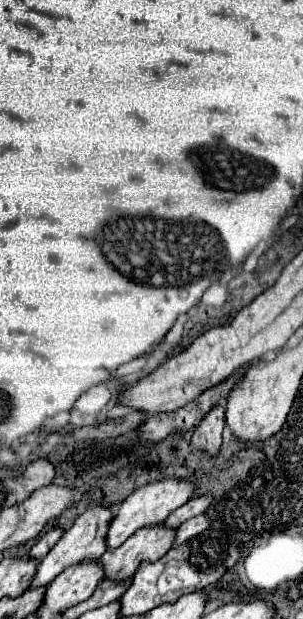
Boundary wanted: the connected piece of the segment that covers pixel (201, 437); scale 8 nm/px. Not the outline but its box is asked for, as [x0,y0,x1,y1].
[192,405,224,455]

